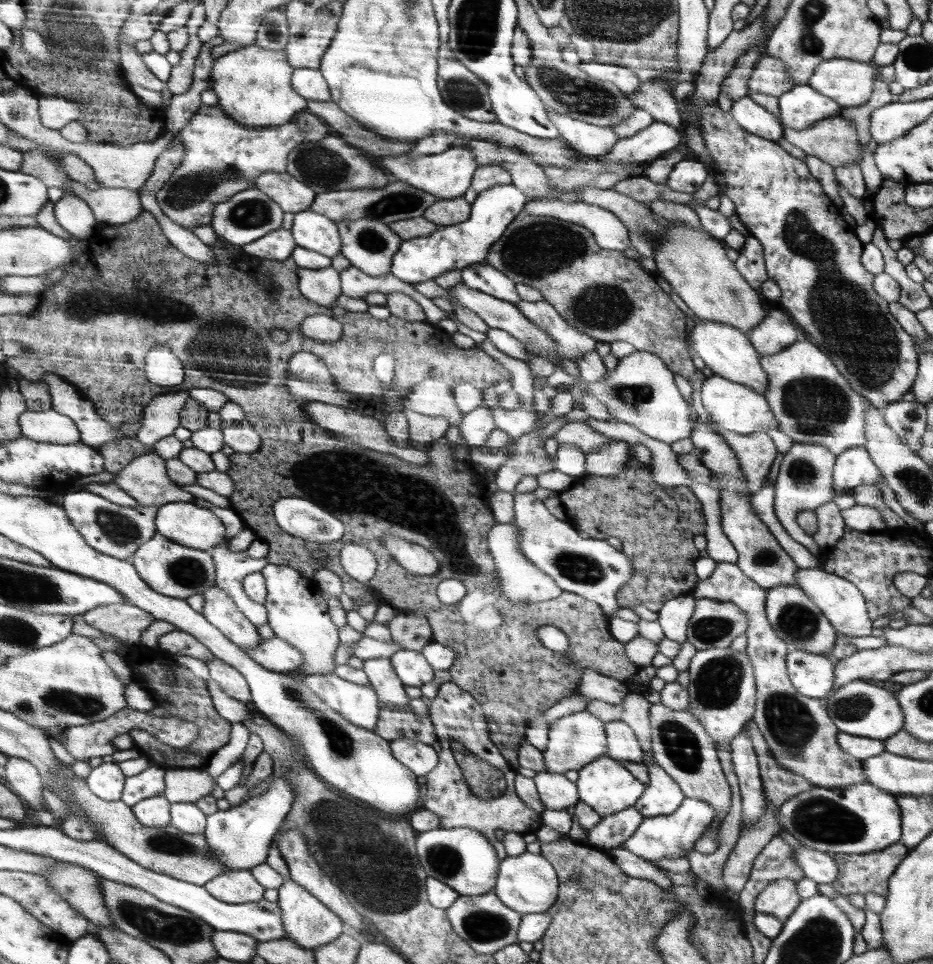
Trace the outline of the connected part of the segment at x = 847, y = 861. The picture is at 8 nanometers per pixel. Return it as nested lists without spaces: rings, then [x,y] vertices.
[[[903,842],[890,845],[886,849],[872,851],[864,854],[836,854],[833,856],[837,865],[840,866],[840,876],[833,882],[836,894],[839,897],[866,896],[869,892],[878,894],[882,897],[888,896],[890,889],[890,878],[895,870],[903,862],[903,858],[907,856],[910,849],[904,846]]]

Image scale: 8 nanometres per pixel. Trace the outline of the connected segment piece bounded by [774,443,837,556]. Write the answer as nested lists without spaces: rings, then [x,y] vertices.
[[[795,443],[784,455],[776,479],[774,506],[777,519],[789,535],[814,556],[823,556],[823,553],[811,535],[799,529],[798,514],[803,510],[815,510],[833,498],[832,469],[836,460],[837,456],[820,443]]]

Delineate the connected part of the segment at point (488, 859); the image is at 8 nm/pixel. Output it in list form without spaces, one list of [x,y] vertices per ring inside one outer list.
[[[437,827],[419,832],[418,855],[427,876],[440,879],[440,882],[451,886],[459,895],[478,896],[494,890],[498,864],[496,850],[480,831],[466,827]]]

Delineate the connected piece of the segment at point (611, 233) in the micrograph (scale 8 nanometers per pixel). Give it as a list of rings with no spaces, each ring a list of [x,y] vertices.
[[[538,198],[526,202],[522,214],[558,218],[580,224],[592,231],[595,241],[604,250],[617,250],[623,253],[631,247],[628,226],[611,211],[600,206],[582,201],[568,204],[558,198],[552,201]]]

